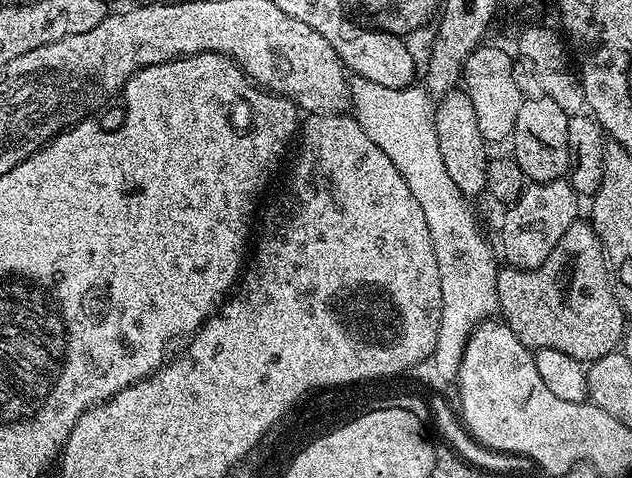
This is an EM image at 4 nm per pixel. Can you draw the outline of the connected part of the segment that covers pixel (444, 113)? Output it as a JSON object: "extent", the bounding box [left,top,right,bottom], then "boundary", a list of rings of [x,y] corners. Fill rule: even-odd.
{"extent":[435,90,489,196],"boundary":[[[453,90],[438,100],[435,108],[435,128],[437,145],[441,145],[441,161],[445,161],[445,169],[453,185],[457,185],[462,195],[482,196],[487,190],[489,143],[478,128],[476,110],[473,109],[473,101],[470,100],[466,90]]]}

